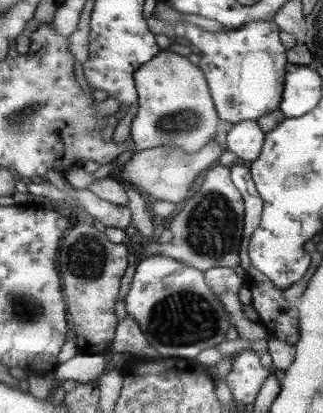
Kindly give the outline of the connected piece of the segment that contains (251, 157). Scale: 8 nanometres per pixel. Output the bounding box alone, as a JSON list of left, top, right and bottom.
[226,120,267,162]

